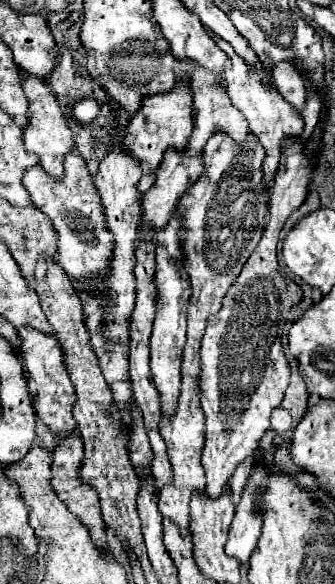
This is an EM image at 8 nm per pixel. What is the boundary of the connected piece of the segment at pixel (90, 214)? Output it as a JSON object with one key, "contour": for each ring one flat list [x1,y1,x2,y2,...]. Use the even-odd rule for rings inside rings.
{"contour":[[75,151,65,159,65,179,57,183,57,179,49,179,45,171,41,171,41,165,31,167,25,173,23,179,31,201,37,209,41,209,55,233,57,233,57,263,67,271,71,283,75,289,89,287,93,283,99,283,99,275,105,275,111,263,113,255,113,235,105,231,105,215,101,211,101,199,97,199,97,189,93,187,93,177,85,169,83,157]]}

